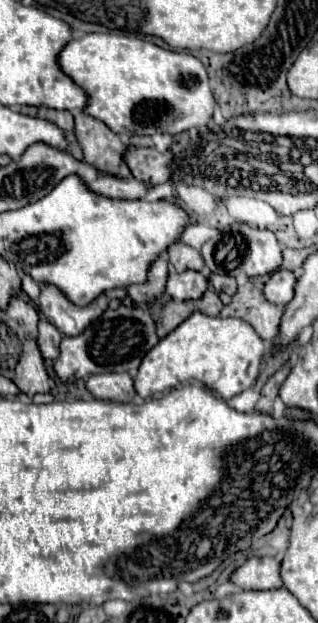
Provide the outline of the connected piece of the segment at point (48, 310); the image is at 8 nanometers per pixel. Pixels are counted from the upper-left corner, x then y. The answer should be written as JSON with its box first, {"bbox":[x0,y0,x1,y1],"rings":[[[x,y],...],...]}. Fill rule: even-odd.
{"bbox":[38,284,108,336],"rings":[[[44,284],[38,298],[38,308],[60,332],[78,336],[86,330],[88,324],[92,324],[92,320],[102,316],[102,312],[108,308],[108,296],[102,294],[90,306],[80,308],[72,304],[56,286]]]}

